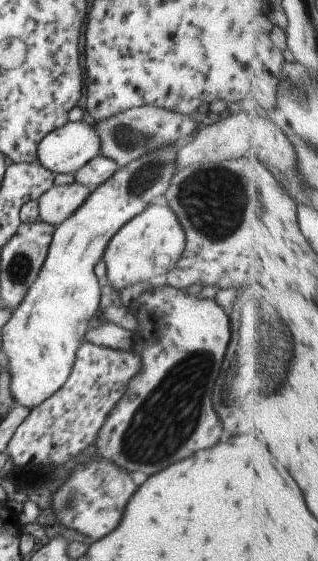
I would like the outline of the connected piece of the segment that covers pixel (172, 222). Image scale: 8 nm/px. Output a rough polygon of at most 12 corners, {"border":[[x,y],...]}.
{"border":[[149,205],[103,254],[116,290],[161,279],[185,250],[169,206]]}

